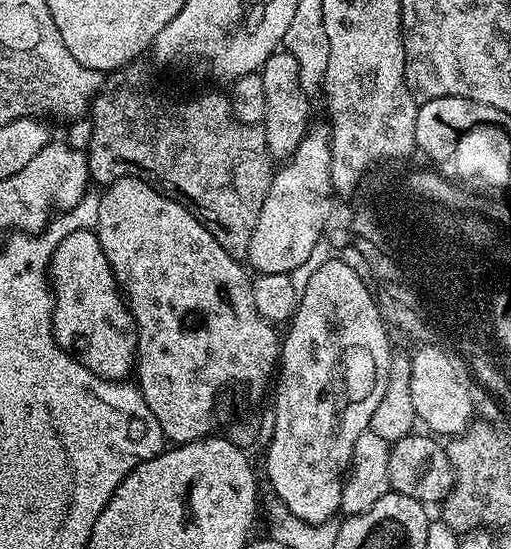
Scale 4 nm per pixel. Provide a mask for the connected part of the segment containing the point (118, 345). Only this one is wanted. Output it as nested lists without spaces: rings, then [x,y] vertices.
[[[77,230],[56,248],[52,265],[48,271],[49,281],[52,283],[54,295],[54,337],[57,338],[62,349],[73,354],[89,370],[99,374],[102,378],[122,380],[126,373],[133,371],[138,356],[138,329],[134,317],[130,314],[130,307],[126,305],[125,297],[114,279],[108,256],[104,256],[104,248],[100,248],[100,240],[94,230]]]

